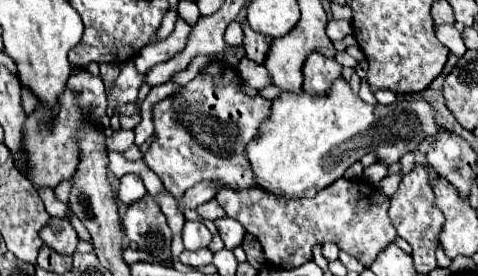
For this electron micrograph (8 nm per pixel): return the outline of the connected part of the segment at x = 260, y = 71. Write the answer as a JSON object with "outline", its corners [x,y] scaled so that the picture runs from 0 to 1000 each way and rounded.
{"outline":[[[510,207],[502,221],[502,272],[506,272],[510,301],[519,301],[531,322],[548,322],[548,315],[569,308],[556,243],[552,236],[540,236],[540,228],[527,228],[519,207]]]}

